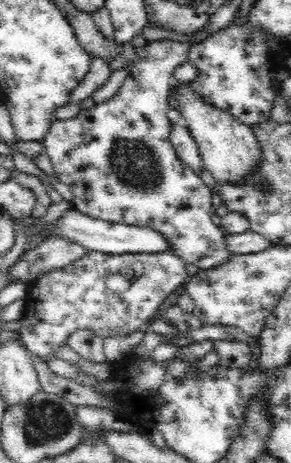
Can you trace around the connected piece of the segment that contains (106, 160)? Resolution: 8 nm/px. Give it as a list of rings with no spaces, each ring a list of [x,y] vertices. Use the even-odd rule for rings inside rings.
[[[190,36],[186,42],[150,41],[145,46],[147,57],[143,61],[136,60],[110,100],[90,109],[80,109],[73,118],[52,121],[39,143],[55,175],[72,189],[74,209],[110,224],[150,228],[166,241],[170,253],[204,270],[225,261],[232,254],[224,248],[225,233],[212,223],[212,215],[209,213],[213,206],[213,190],[178,159],[170,140],[171,123],[166,117],[169,109],[167,94],[173,83],[172,71],[186,60],[189,40]]]

